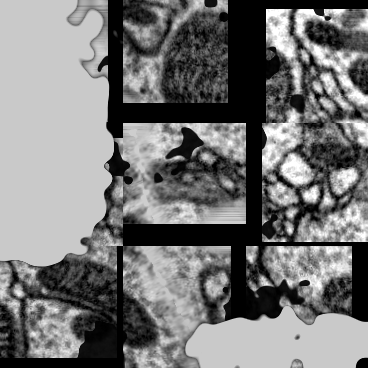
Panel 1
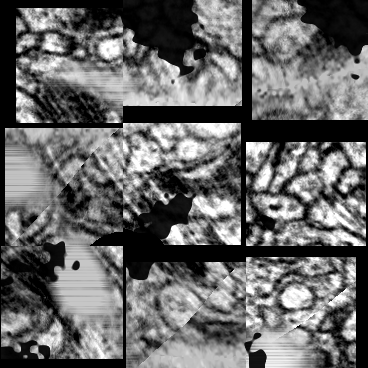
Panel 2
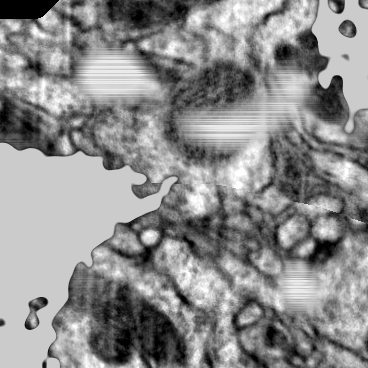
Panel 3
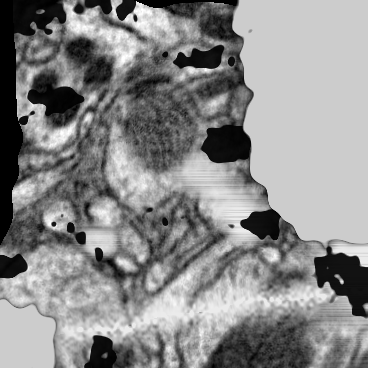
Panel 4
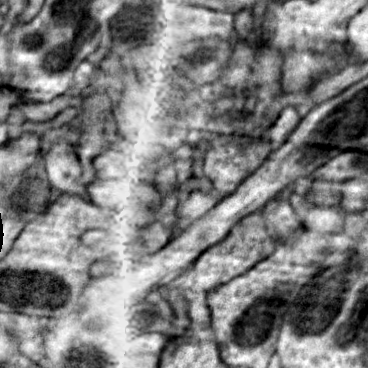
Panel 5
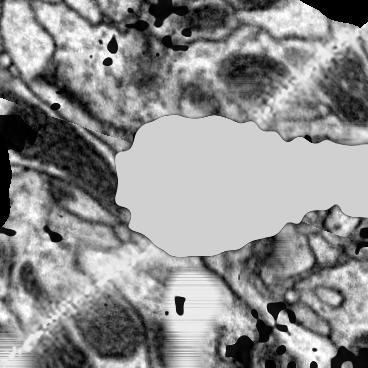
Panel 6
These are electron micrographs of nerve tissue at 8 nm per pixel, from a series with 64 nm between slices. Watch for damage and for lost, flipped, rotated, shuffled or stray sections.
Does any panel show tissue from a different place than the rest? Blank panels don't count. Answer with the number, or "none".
2

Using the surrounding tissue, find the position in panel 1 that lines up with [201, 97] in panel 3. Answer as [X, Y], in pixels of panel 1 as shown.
[195, 51]

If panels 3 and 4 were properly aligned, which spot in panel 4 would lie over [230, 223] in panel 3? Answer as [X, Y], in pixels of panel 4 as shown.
[188, 231]

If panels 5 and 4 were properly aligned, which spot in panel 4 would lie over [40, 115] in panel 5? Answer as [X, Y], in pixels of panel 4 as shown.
[43, 163]

